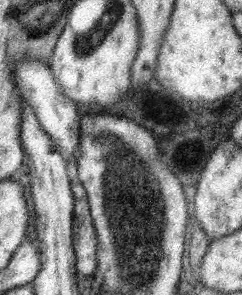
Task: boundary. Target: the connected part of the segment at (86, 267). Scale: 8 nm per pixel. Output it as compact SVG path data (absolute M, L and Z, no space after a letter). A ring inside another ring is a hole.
M82 184L71 187L75 199L73 232L76 270L81 275L93 276L98 267L96 228L90 213L88 194Z

